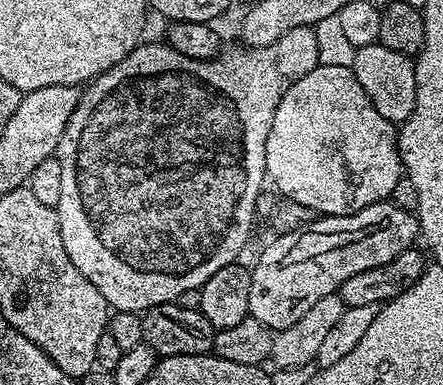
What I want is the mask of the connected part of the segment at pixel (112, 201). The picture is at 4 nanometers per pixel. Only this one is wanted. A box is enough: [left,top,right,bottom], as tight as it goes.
[56,27,319,313]

